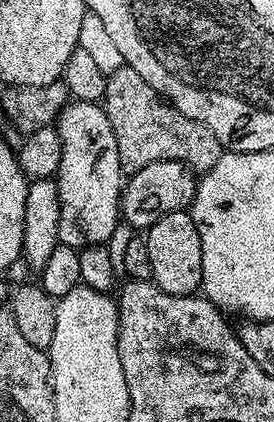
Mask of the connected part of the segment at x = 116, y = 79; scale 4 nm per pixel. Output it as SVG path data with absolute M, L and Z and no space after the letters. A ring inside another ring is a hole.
M124 65L106 77L104 110L112 125L112 133L116 133L116 149L123 172L133 173L156 161L176 161L186 164L195 173L205 173L212 169L212 165L216 165L224 150L220 141L216 141L216 133L212 133L208 125L204 125L199 119L184 117L184 113L170 106L156 93L156 89L152 89L152 85L148 85L148 81L144 81L144 77L140 77L140 73L136 73L136 69L131 67Z

